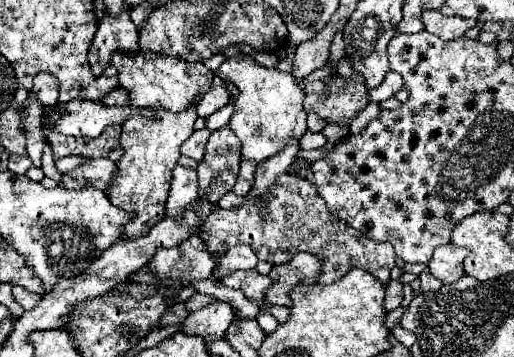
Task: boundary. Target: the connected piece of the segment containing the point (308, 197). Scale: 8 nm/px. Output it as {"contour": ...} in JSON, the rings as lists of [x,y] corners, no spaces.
{"contour":[[[283,174],[271,184],[267,194],[267,202],[247,200],[241,208],[215,208],[203,222],[199,234],[207,250],[213,254],[227,254],[229,248],[237,244],[247,244],[259,260],[265,260],[269,264],[285,264],[297,252],[311,252],[321,262],[319,284],[331,284],[353,268],[367,270],[385,286],[389,284],[389,272],[397,260],[395,248],[389,242],[375,242],[369,236],[363,236],[363,232],[343,224],[343,220],[327,210],[325,200],[317,196],[319,192],[315,184],[305,178]]]}

